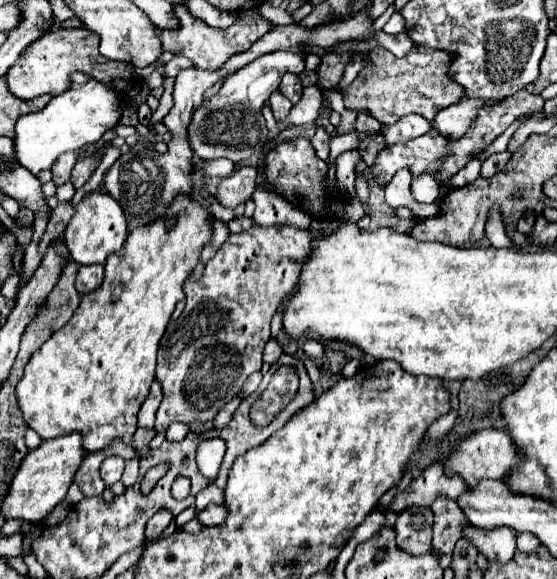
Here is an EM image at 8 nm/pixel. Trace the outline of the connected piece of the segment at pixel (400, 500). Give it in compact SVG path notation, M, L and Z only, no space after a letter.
M431 464L429 468L425 468L425 472L421 472L419 478L413 480L413 484L407 490L397 494L393 504L389 504L387 508L381 508L381 512L399 514L399 512L413 508L413 506L425 506L427 508L427 506L431 506L431 502L437 496L445 496L445 498L455 500L465 490L467 490L467 484L459 476L447 478L443 474L441 464Z

